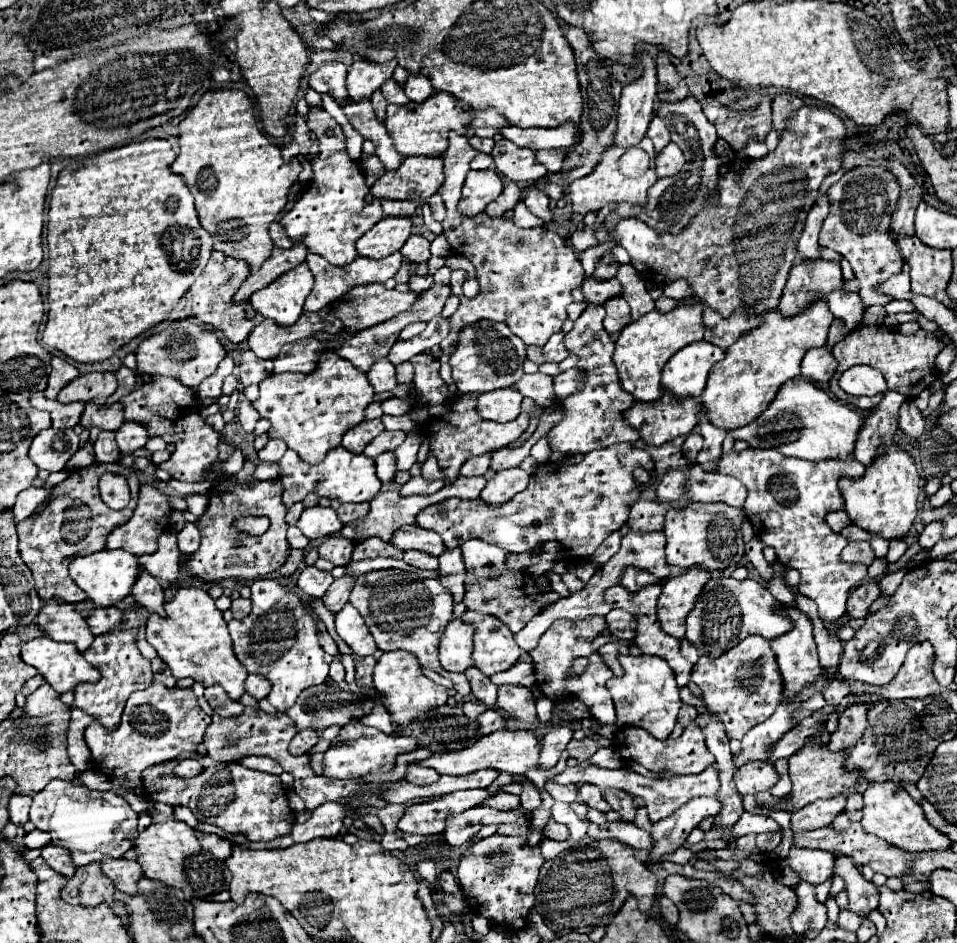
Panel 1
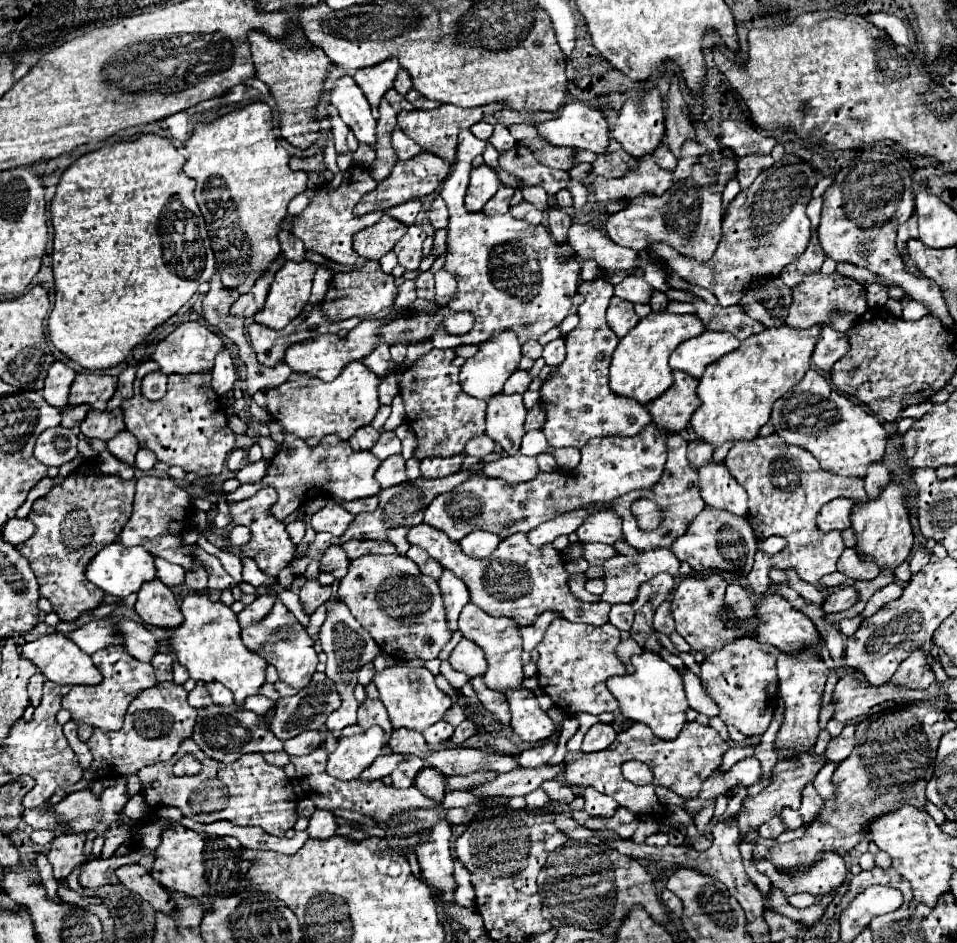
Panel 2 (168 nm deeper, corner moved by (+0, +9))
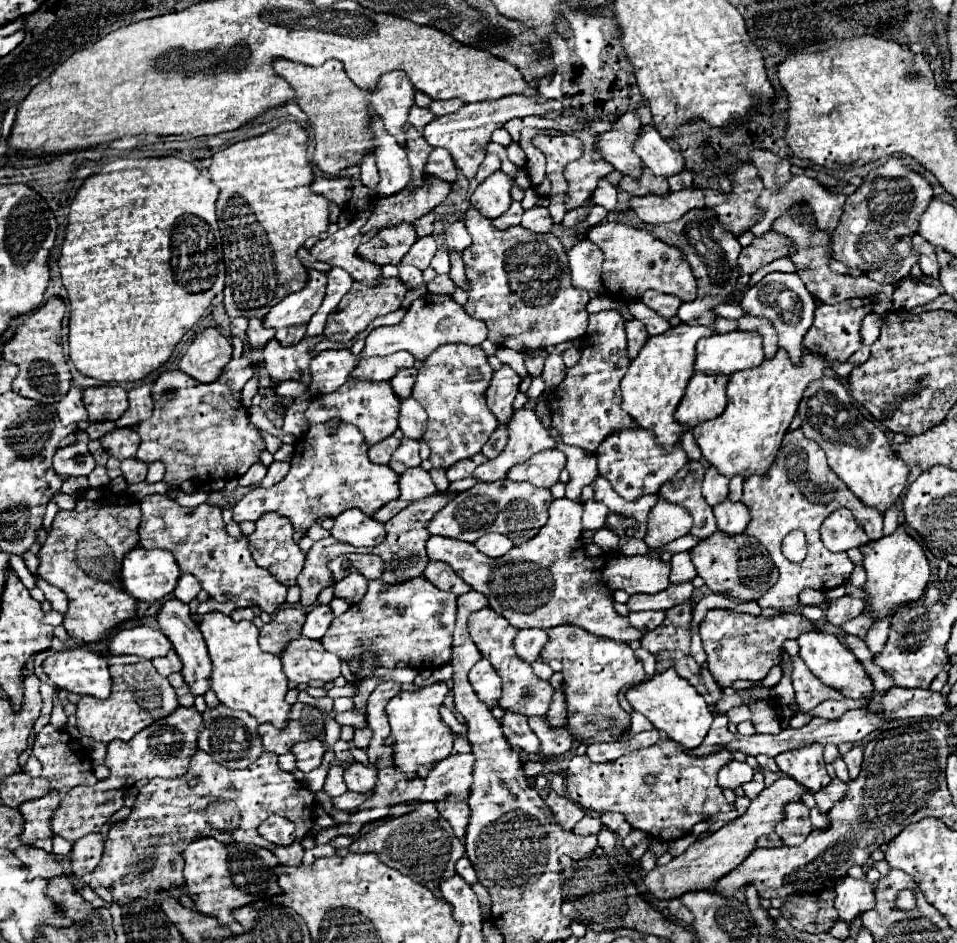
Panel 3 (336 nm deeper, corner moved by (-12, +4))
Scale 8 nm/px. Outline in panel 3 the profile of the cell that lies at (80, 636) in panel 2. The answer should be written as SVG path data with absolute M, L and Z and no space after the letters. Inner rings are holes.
M136 626L136 628L122 628L116 632L114 638L108 640L110 654L134 654L146 660L166 656L172 650L172 642L164 636L158 628Z

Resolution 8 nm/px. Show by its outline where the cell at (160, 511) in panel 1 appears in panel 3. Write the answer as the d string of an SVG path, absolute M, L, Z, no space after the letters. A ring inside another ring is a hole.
M166 494L146 496L140 504L142 522L138 528L142 548L166 548L170 550L182 572L198 578L202 588L216 602L236 602L236 608L248 608L250 602L262 612L276 612L286 600L286 586L278 584L270 572L254 564L248 540L228 536L222 522L222 508L200 504L196 508L184 508L176 500L166 498Z

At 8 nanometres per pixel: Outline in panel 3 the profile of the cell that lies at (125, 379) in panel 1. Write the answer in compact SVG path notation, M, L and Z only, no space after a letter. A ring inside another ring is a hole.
M140 386L128 392L128 402L130 408L122 414L122 418L116 420L116 428L132 428L152 416L152 390L150 386Z

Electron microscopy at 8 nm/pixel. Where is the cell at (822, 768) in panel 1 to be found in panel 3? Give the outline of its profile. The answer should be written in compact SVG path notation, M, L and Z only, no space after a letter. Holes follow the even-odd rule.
M788 776L780 778L770 788L764 788L760 796L752 800L744 816L724 824L720 830L694 842L684 854L680 854L678 858L672 858L672 862L668 862L666 866L656 866L652 872L648 872L644 878L648 892L656 900L672 900L672 898L680 898L686 892L710 890L714 880L726 876L730 868L736 868L754 850L756 838L770 834L776 828L776 824L782 820L782 808L790 800L800 800L800 792L804 792L804 788L796 780L790 780Z

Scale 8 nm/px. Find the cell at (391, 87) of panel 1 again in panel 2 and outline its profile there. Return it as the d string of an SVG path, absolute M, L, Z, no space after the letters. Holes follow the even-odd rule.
M394 87L386 91L386 99L388 99L388 103L390 103L396 111L402 111L402 109L408 109L408 111L410 111L410 109L414 109L414 107L410 105L410 101L406 101Z

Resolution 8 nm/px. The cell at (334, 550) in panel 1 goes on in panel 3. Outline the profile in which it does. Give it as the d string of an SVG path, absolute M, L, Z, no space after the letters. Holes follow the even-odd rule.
M356 572L356 574L346 576L346 580L340 580L334 586L334 596L346 600L352 606L352 604L358 604L362 600L362 596L366 594L366 588L368 588L366 578L358 576L358 572Z

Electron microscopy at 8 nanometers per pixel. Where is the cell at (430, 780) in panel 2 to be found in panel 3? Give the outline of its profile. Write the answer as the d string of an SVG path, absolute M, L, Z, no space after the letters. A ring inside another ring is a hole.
M442 802L442 804L436 804L436 808L438 808L440 816L442 816L444 820L448 820L448 824L450 824L452 830L454 830L454 834L456 834L460 840L464 840L464 836L466 836L466 826L468 826L468 822L470 822L470 808L468 808L468 804L466 804L466 802L454 802L454 804Z

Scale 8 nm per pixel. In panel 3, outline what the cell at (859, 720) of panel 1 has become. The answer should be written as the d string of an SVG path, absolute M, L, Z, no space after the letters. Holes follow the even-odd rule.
M854 746L848 754L844 754L844 760L848 764L850 780L854 780L860 774L860 764L862 764L862 746Z

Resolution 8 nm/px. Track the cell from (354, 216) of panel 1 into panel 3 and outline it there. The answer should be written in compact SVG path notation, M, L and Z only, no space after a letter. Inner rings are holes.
M372 206L366 212L362 212L356 220L352 220L346 228L316 242L310 250L310 254L320 262L344 268L354 280L358 280L366 286L378 286L384 280L380 268L374 264L366 264L366 260L362 260L356 254L356 248L374 236L374 234L360 232L362 226L366 224L370 212L372 212Z

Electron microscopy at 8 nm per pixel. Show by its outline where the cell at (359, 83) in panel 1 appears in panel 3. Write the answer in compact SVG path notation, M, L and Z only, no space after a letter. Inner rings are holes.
M402 70L388 72L380 78L380 84L370 92L370 106L376 116L382 118L388 134L398 138L404 144L404 126L408 122L408 112L414 106L416 88L410 84L410 78Z

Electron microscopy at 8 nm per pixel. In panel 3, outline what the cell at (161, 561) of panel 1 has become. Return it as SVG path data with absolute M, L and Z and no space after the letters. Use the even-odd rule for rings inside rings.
M182 574L182 580L178 580L178 588L174 590L174 596L180 602L188 604L198 596L198 592L200 592L200 582L190 574Z

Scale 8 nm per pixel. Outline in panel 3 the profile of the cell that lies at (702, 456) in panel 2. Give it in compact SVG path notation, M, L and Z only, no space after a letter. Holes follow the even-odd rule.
M714 468L706 470L704 484L702 484L702 494L710 506L720 504L720 500L726 500L728 496L728 478L720 476L720 472L714 472Z

